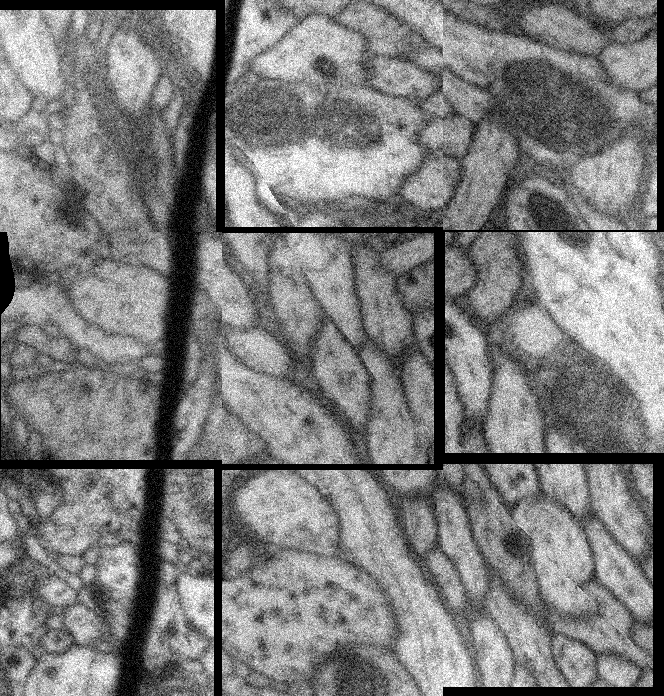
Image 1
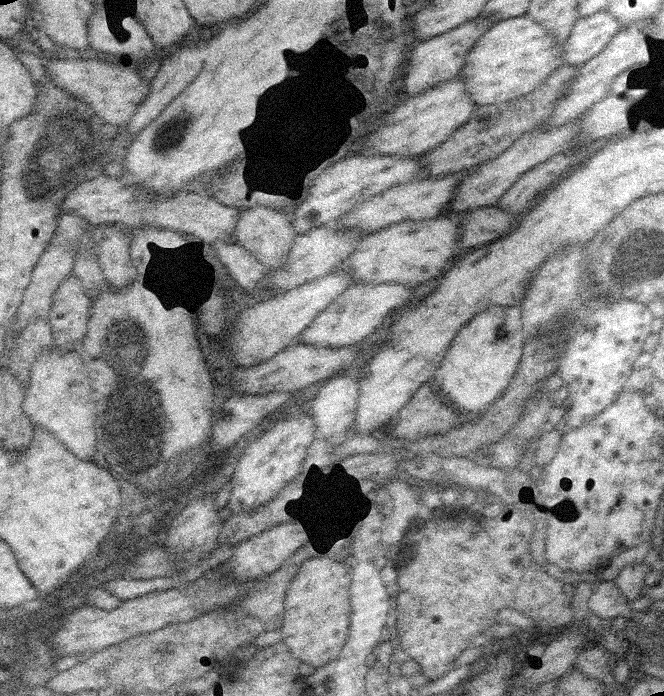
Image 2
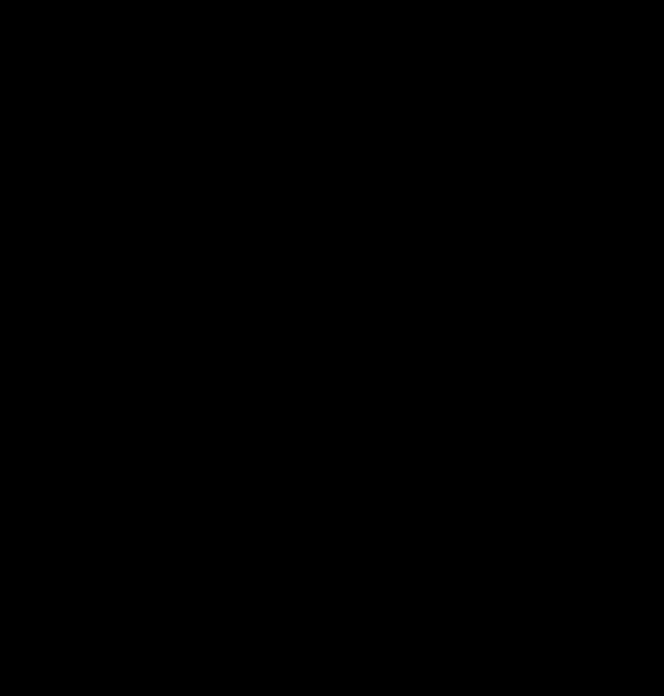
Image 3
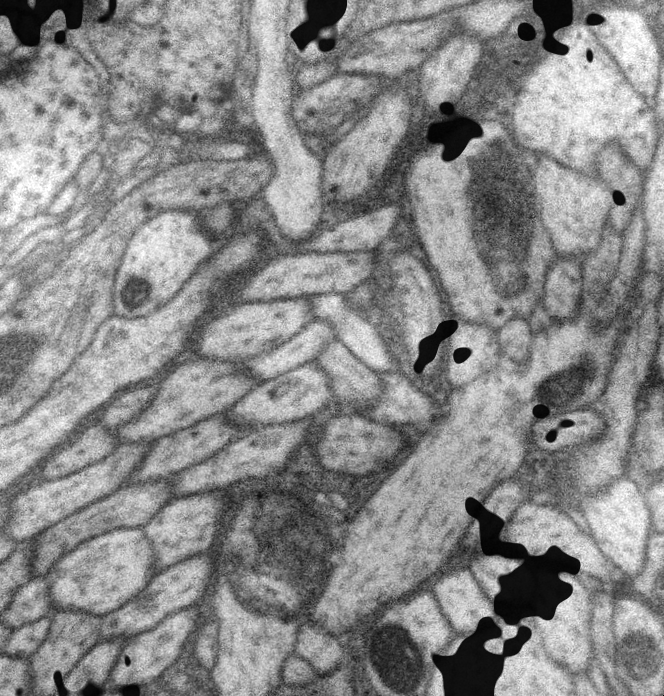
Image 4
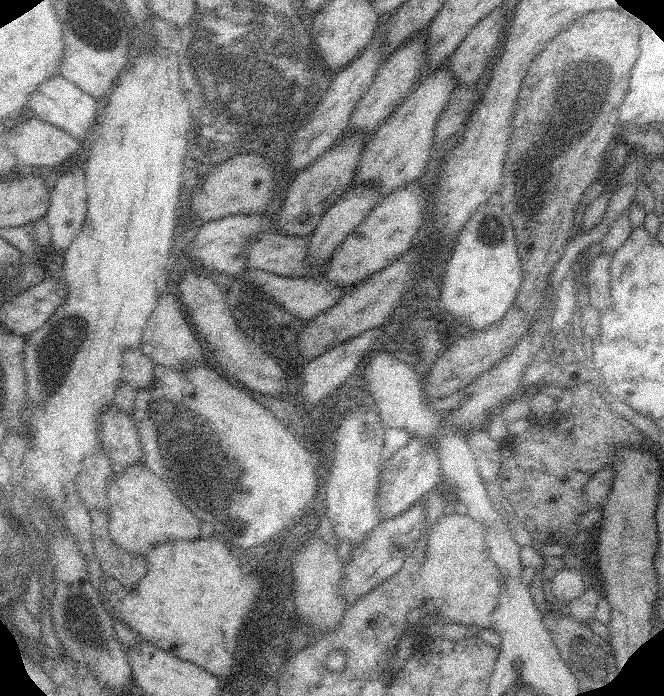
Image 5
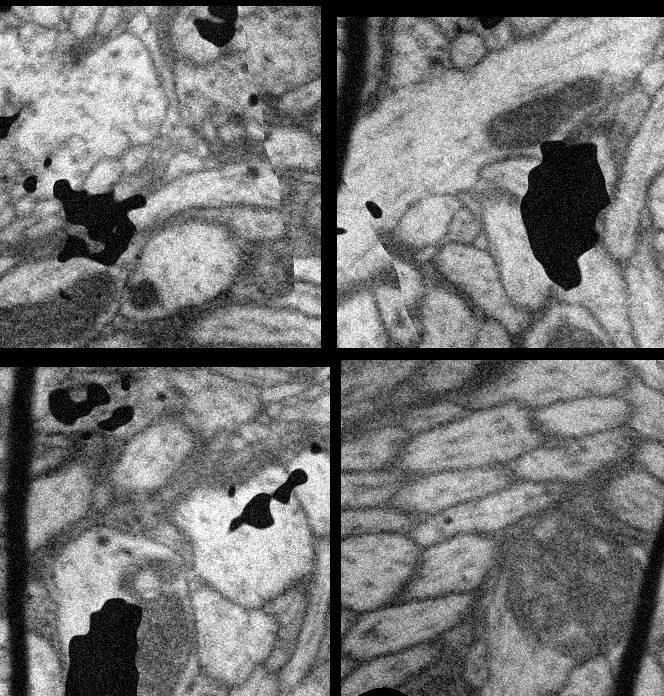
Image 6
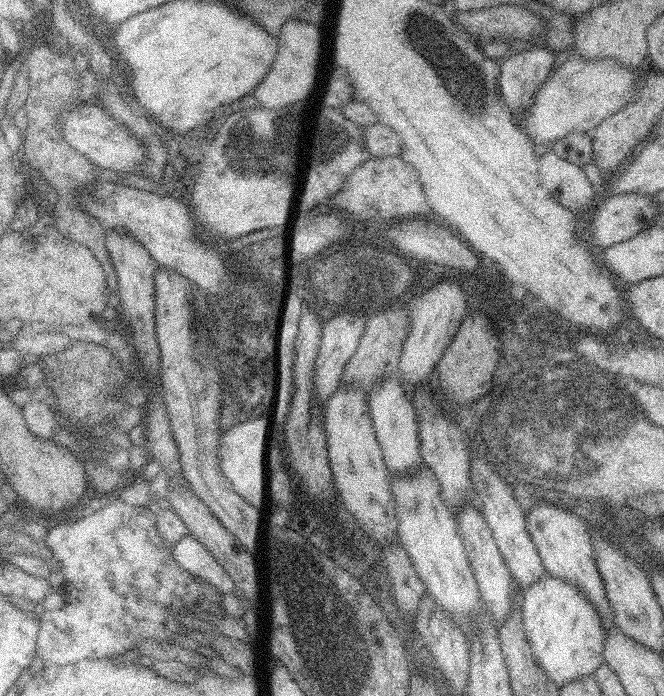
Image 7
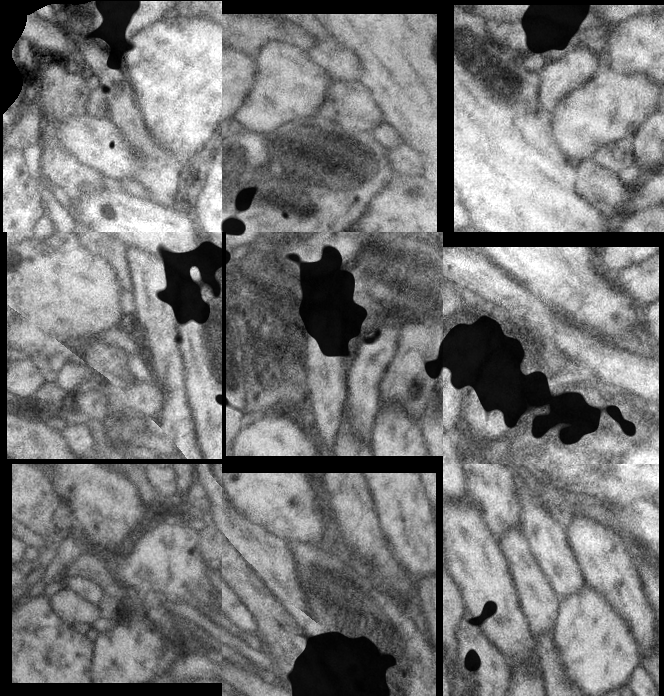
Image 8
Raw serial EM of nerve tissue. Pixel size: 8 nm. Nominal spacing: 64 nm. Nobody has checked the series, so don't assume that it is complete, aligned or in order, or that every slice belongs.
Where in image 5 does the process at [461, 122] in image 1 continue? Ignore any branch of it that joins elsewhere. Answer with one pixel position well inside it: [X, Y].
[138, 370]

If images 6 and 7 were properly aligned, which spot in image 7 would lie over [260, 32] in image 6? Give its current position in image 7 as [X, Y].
[71, 405]

